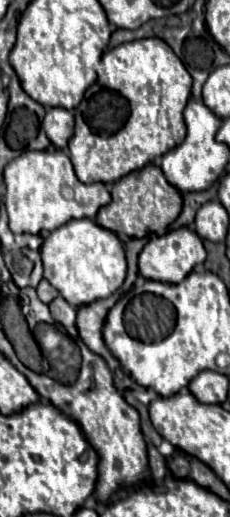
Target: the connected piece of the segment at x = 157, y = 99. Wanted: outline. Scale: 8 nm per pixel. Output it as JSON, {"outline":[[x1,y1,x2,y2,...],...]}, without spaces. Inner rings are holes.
{"outline":[[158,38,134,40,108,50,102,56,96,72,98,72,98,80,86,90,84,100,74,112,76,132,68,144,68,150,80,182,110,184,134,170,152,164,158,156,164,156,168,150,176,148,178,142,184,140,186,124,182,112,190,98,192,78,184,68,184,64,178,60,178,56,174,56,172,48]]}

